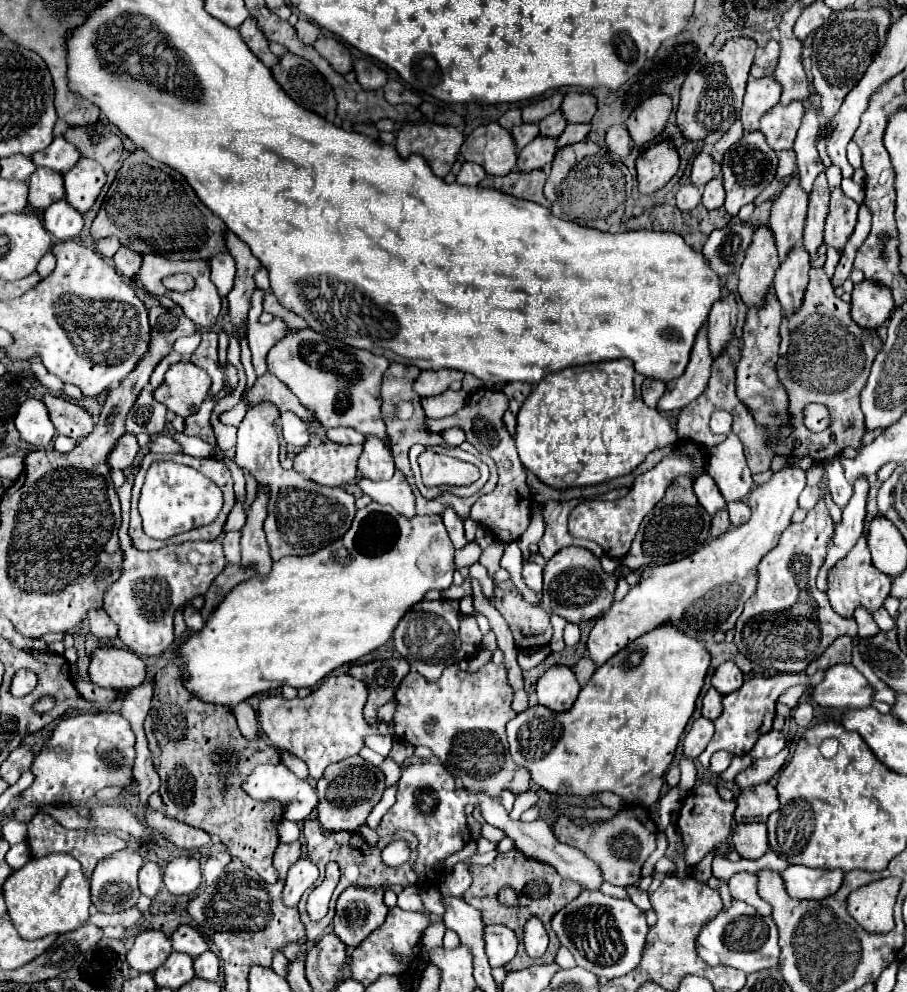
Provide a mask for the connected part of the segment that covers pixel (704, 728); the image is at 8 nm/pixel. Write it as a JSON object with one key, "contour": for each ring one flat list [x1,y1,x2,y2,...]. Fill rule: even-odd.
{"contour":[[699,718,691,724,691,730,687,732,685,740,683,740,683,752,687,758,695,760,703,750,705,746,709,744,709,740,713,738,713,722,707,720,707,718]]}

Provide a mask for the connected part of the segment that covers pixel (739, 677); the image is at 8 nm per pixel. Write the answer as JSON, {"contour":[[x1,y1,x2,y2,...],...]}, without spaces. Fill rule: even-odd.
{"contour":[[725,662,715,670,711,682,713,682,713,688,717,688,717,692,725,696,729,692,735,692,745,682,745,678,735,662]]}

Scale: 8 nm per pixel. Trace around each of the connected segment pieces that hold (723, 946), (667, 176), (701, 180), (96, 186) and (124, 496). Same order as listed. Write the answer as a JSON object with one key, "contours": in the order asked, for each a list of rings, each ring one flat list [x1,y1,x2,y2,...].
{"contours":[[[731,900,727,910,717,912,707,924,703,924,697,936,697,954,709,966,731,966,743,970,745,974,759,972,765,968,779,966,779,930,771,916,761,916,751,904]],[[659,142,637,158,637,186,641,194,663,188,679,170,679,154,671,142]],[[701,152,695,156,693,166,691,166,691,184,697,186,699,190,713,178,721,176,721,164,717,164,707,152]],[[81,158,67,174,63,174,63,180,65,180,65,200,75,210,85,214,95,204,107,176,99,162]],[[125,482,119,490,119,502,121,502,121,514,123,514,123,524,119,528,119,540,123,548,123,576,111,584,111,588,105,594,105,604,103,610,113,618,113,622,119,626,119,638,125,642,129,650,141,656,157,656,163,650,167,650,173,644,173,618,169,614,175,614,179,606,189,604,195,596,205,596,209,586,213,584,215,576,223,572,225,568,225,556,223,548,217,540,213,542,183,542,183,544,169,544,157,552,141,552,131,544,131,536,127,534,129,528,129,498,131,498,131,482]]]}

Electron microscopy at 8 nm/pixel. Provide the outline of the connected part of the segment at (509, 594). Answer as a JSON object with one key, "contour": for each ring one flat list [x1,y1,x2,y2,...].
{"contour":[[511,580,495,584,495,596,491,604,503,614,511,632,517,636,519,648,533,648,533,646,547,646,553,626,551,626,551,612,543,606,529,604,513,586]]}

